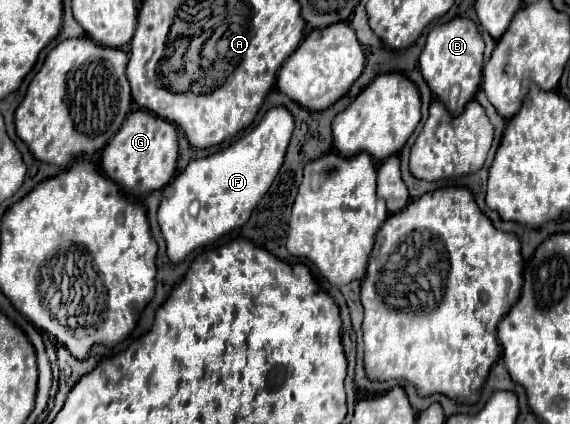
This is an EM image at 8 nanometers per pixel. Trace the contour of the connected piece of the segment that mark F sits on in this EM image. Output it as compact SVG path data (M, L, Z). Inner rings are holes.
M272 107L252 133L214 155L190 161L188 167L162 189L158 223L166 239L170 261L178 263L186 259L192 251L214 243L228 231L242 227L248 221L250 213L270 189L278 169L282 167L292 131L292 113L286 107ZM194 201L198 203L196 217L192 209Z

